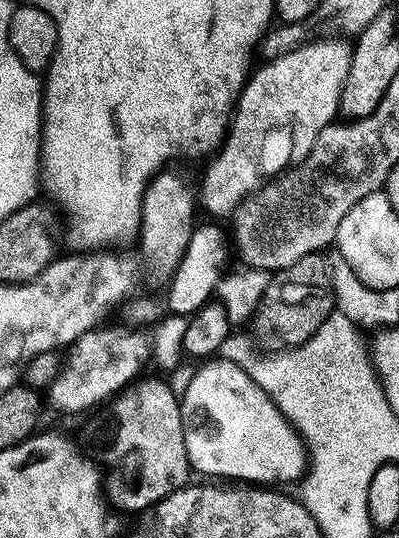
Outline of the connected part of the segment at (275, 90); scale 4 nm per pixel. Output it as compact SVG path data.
M343 37L331 38L333 39L319 39L316 43L304 42L291 52L264 62L264 67L248 78L243 92L239 94L239 101L231 117L231 126L223 136L223 143L206 164L208 167L207 176L203 179L203 199L201 195L202 210L204 207L211 215L230 216L244 198L276 176L282 175L287 168L300 163L312 149L317 135L326 126L336 122L341 89L345 85L345 77L349 77L352 44Z

